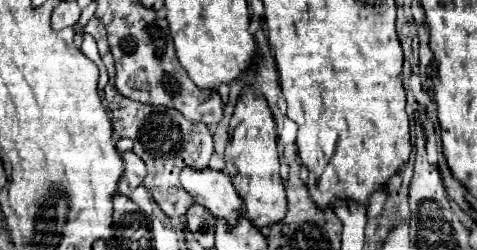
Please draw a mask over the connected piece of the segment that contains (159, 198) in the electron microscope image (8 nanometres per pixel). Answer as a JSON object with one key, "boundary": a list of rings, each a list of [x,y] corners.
{"boundary":[[[94,18],[94,20],[88,20],[88,24],[84,26],[84,32],[96,38],[100,56],[102,56],[106,68],[108,68],[108,74],[110,74],[110,82],[104,88],[104,100],[106,100],[106,106],[108,106],[110,116],[112,116],[114,132],[120,138],[132,138],[134,140],[132,150],[146,162],[146,168],[148,168],[148,174],[144,178],[144,186],[150,190],[154,202],[162,208],[162,212],[170,218],[184,216],[184,212],[194,204],[194,200],[182,188],[178,176],[186,166],[190,166],[190,168],[206,168],[208,166],[210,156],[214,152],[212,134],[210,134],[208,126],[204,126],[200,122],[186,120],[184,116],[180,116],[178,110],[164,108],[164,106],[158,106],[158,110],[154,110],[148,104],[134,102],[134,100],[122,96],[120,92],[116,92],[116,86],[114,86],[114,58],[110,54],[108,42],[106,42],[104,26],[100,24],[100,20]]]}

